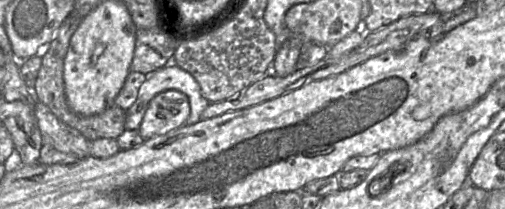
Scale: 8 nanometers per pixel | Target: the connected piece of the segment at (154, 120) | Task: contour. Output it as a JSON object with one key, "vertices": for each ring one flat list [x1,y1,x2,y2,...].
{"vertices":[[167,90,151,99,138,129,144,141,178,129,188,119,188,97,176,90]]}

